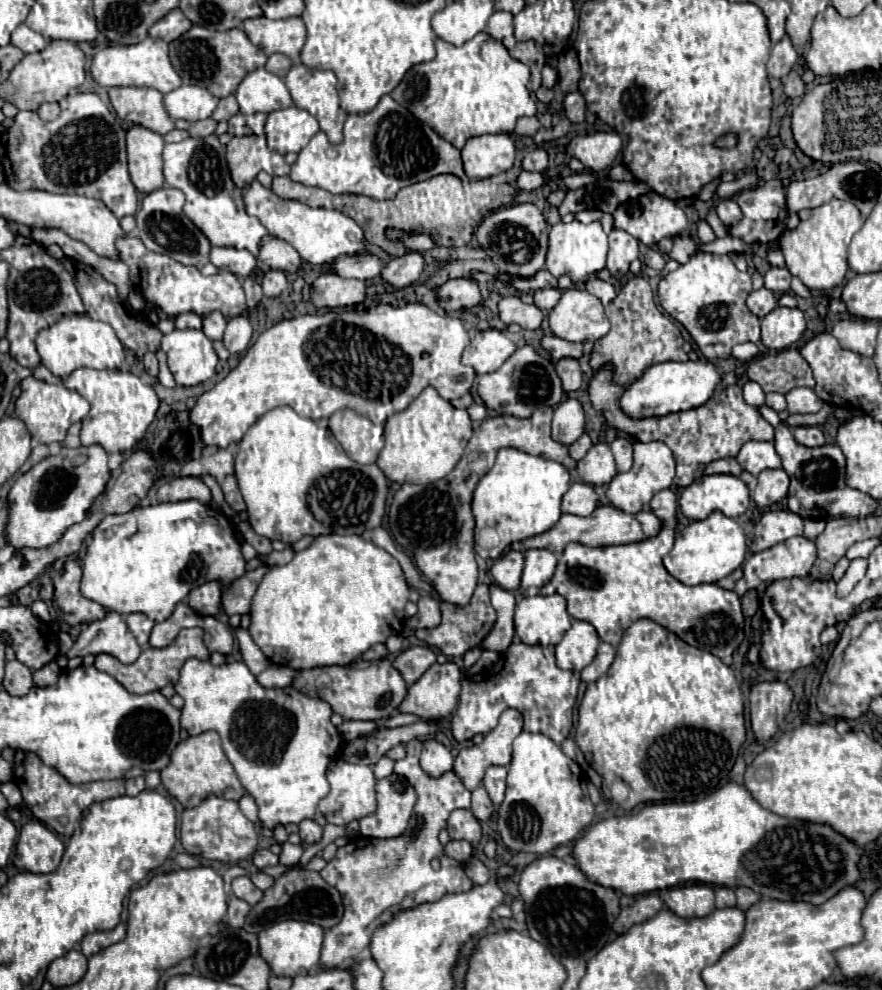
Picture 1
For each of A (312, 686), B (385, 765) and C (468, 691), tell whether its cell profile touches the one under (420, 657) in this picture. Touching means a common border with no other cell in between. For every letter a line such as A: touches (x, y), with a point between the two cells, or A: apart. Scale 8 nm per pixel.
A: touches (398, 672)
B: apart
C: apart

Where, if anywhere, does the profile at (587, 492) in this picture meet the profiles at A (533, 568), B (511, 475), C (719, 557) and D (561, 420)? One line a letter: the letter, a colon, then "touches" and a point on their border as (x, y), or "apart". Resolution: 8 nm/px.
A: apart
B: touches (561, 499)
C: apart
D: apart

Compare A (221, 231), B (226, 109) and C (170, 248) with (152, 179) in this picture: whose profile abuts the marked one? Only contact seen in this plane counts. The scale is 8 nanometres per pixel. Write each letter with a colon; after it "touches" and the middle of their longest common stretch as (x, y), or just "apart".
A: touches (162, 164)
B: apart
C: touches (153, 191)

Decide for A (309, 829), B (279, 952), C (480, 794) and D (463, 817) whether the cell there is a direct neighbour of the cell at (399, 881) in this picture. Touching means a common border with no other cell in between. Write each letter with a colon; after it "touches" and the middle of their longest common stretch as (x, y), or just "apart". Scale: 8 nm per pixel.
A: apart
B: touches (320, 948)
C: touches (471, 800)
D: touches (452, 811)

